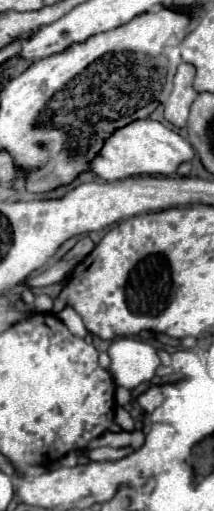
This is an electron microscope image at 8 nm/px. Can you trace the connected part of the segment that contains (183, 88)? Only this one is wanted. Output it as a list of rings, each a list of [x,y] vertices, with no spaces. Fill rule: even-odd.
[[[182,63],[174,77],[174,89],[166,101],[164,117],[178,129],[186,127],[190,105],[196,99],[196,91],[192,89],[192,79],[194,79],[194,67],[188,63]]]

